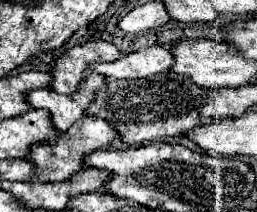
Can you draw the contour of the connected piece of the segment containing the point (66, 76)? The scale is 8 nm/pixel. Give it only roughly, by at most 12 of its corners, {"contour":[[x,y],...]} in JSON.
{"contour":[[110,42],[74,46],[56,60],[50,90],[72,94],[90,64],[120,58]]}

